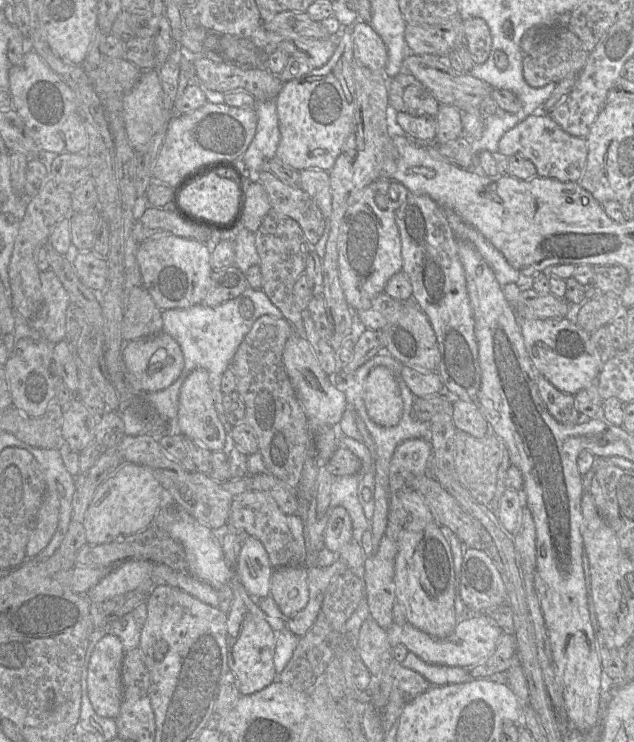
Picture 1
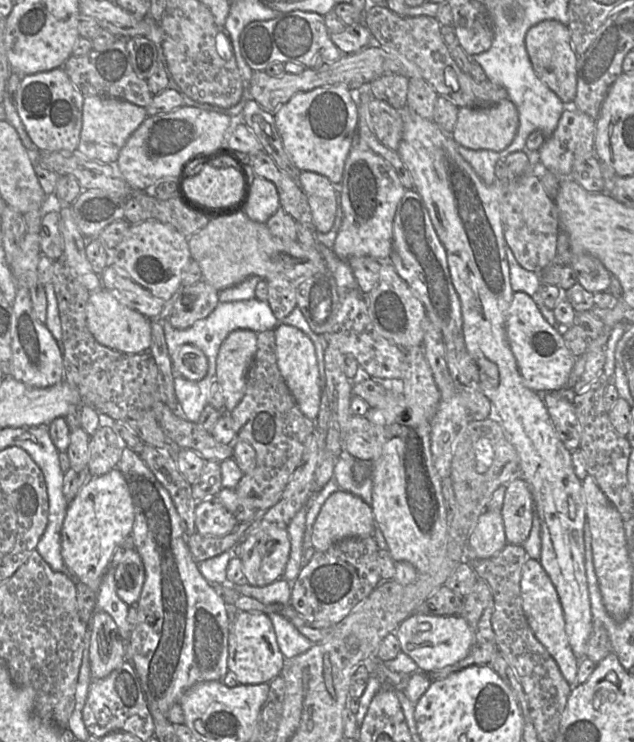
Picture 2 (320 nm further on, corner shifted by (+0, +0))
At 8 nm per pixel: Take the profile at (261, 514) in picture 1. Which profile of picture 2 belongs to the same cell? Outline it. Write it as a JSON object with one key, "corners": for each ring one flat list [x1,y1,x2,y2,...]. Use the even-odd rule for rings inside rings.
{"corners":[[217,497,197,502,195,508,196,532,204,536,225,536,239,523]]}

